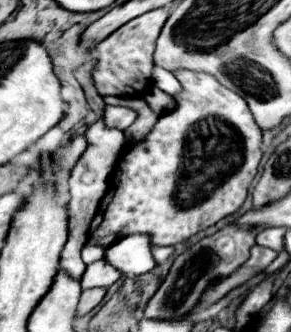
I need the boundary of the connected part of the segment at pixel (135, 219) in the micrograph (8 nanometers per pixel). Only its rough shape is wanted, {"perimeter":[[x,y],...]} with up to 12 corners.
{"perimeter":[[211,74],[125,150],[91,222],[175,246],[235,214],[261,162]]}

